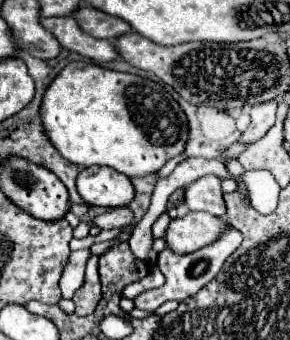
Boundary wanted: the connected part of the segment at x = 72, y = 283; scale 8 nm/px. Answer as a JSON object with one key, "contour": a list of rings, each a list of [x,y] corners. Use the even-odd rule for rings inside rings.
{"contour":[[[82,249],[71,253],[68,263],[64,267],[64,271],[62,271],[62,277],[60,277],[60,291],[62,291],[62,297],[70,299],[70,297],[74,295],[74,291],[82,285],[86,262],[90,255],[90,249]]]}

